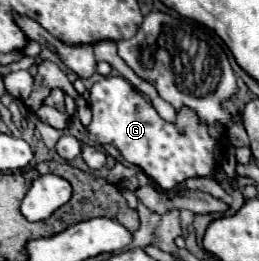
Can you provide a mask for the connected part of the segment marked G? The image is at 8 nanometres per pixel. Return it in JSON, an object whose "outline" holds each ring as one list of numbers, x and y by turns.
{"outline":[[108,75,96,81,90,89,88,105,92,109,92,123,88,125,90,139,100,145,114,145,128,163,138,165,164,191,170,191,192,177,214,177,214,173,220,169,220,161,224,157,220,149,224,151,224,147,210,135,208,125,190,107,182,107,174,123,164,123,150,101,146,101,144,95,138,93,122,75]]}

